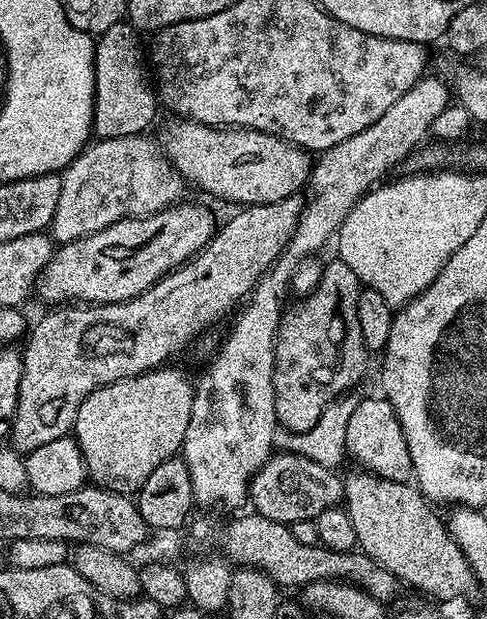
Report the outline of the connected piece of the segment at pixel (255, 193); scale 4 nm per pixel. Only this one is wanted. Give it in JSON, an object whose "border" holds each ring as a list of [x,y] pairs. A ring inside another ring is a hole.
{"border":[[[192,119],[169,123],[159,138],[159,147],[170,165],[190,188],[198,187],[217,199],[236,205],[283,201],[308,184],[311,155],[278,135],[248,131],[246,127],[208,127]]]}

